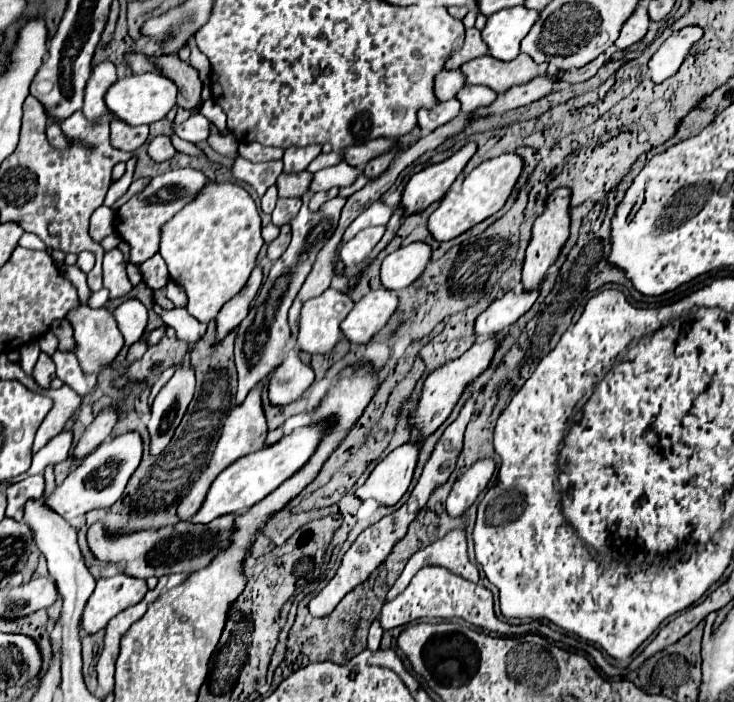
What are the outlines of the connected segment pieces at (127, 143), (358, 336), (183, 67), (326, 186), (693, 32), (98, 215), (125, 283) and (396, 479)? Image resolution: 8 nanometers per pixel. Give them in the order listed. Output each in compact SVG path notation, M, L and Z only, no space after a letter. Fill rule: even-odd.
M114 117L110 123L110 140L119 150L136 150L148 137L148 126L129 126Z
M379 288L369 292L343 320L341 328L345 338L349 338L353 344L367 344L379 330L387 326L397 306L399 296L393 290Z
M177 54L169 56L149 56L149 60L159 68L159 72L171 80L175 80L175 84L179 84L179 96L177 96L177 106L183 108L195 108L199 106L201 98L201 78L199 78L199 70L195 70L191 64L183 62Z
M339 162L335 166L323 168L321 172L317 172L313 176L313 184L311 190L319 192L319 190L331 190L331 188L345 188L351 186L359 176L361 176L361 168L351 166L347 162Z
M687 26L681 32L669 36L661 48L653 54L653 58L649 60L649 72L651 72L651 80L653 82L663 82L669 76L673 76L683 60L689 56L691 48L703 38L703 28L699 26Z
M101 204L91 216L91 236L93 240L103 240L109 234L109 206Z
M119 248L107 250L103 258L103 286L111 292L111 298L121 298L131 290L131 282L125 272L125 258Z
M409 440L387 454L371 472L369 480L355 490L355 494L361 500L375 498L383 504L391 506L401 500L401 496L407 492L413 472L417 468L417 458L421 452L423 442Z

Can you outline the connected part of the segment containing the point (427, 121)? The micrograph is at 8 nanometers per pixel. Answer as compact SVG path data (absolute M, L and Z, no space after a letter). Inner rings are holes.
M447 100L447 102L439 102L435 108L431 110L419 110L419 126L423 130L423 134L433 132L435 128L447 124L449 120L453 120L457 114L461 112L461 102L455 100Z

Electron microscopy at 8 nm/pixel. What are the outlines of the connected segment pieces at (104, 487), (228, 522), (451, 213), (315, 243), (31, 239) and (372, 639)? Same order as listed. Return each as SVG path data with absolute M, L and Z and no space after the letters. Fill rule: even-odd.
M131 430L121 436L115 436L107 442L103 442L97 450L91 452L81 464L69 472L65 482L56 487L53 493L47 497L46 504L51 504L55 512L59 512L65 520L73 520L77 516L83 516L89 510L95 508L107 508L119 500L123 494L123 488L129 480L129 476L137 470L143 456L143 438L139 432Z
M225 514L215 518L209 524L193 524L193 522L177 522L173 526L155 528L155 530L141 530L127 536L109 538L103 532L103 524L93 524L87 532L87 540L91 546L91 552L101 562L119 562L125 560L125 572L131 572L131 576L151 578L151 576L165 576L165 574L177 574L177 572L195 572L205 566L209 566L221 550L229 546L229 538L235 532L235 520L239 514Z
M501 154L497 158L481 162L459 186L459 190L449 190L445 198L441 200L439 208L429 216L429 232L435 240L451 240L471 226L479 224L481 220L489 218L497 210L505 206L509 200L513 188L517 186L517 180L523 172L523 158L519 154Z
M335 196L335 198L327 200L317 212L309 212L307 202L305 202L303 208L299 210L299 214L295 216L295 220L291 220L291 232L293 232L291 244L285 250L285 254L273 264L271 272L267 274L267 278L257 294L259 300L255 296L255 302L253 302L247 318L239 324L239 332L235 338L235 364L237 364L237 372L239 372L237 404L243 402L247 392L259 380L265 380L265 376L281 364L283 346L291 334L289 324L287 324L287 312L299 292L299 286L303 286L307 274L311 272L313 262L317 260L317 254L321 252L321 248L327 244L327 240L335 232L343 204L345 204L345 198Z
M27 232L21 236L19 246L23 246L23 248L33 248L33 250L45 250L45 248L47 248L35 234L27 234Z
M373 620L371 624L371 630L369 630L369 650L371 652L377 652L379 650L379 642L381 642L381 626L379 626L379 620Z

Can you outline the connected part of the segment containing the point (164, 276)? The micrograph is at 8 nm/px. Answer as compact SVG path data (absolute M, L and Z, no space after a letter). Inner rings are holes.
M157 252L155 256L151 256L147 262L141 264L141 274L143 274L147 286L153 288L153 290L163 288L163 286L167 286L167 282L169 282L167 264L165 264L165 260L161 258L159 252Z

